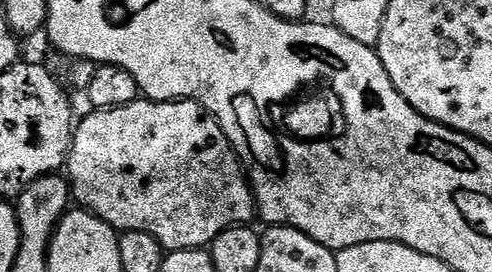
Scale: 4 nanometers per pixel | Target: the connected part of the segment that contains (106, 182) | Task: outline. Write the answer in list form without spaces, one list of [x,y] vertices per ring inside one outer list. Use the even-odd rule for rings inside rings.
[[[138,99],[129,105],[118,109],[93,109],[85,118],[76,122],[73,131],[73,146],[69,149],[67,162],[67,180],[71,186],[71,197],[78,206],[84,207],[99,219],[103,219],[109,226],[118,231],[134,229],[147,231],[147,235],[155,235],[166,251],[183,251],[184,249],[204,249],[212,245],[213,241],[223,231],[236,225],[249,225],[255,217],[253,190],[249,188],[249,179],[245,176],[245,166],[233,144],[221,130],[221,124],[197,101],[188,99],[170,99],[168,101],[151,101]]]

